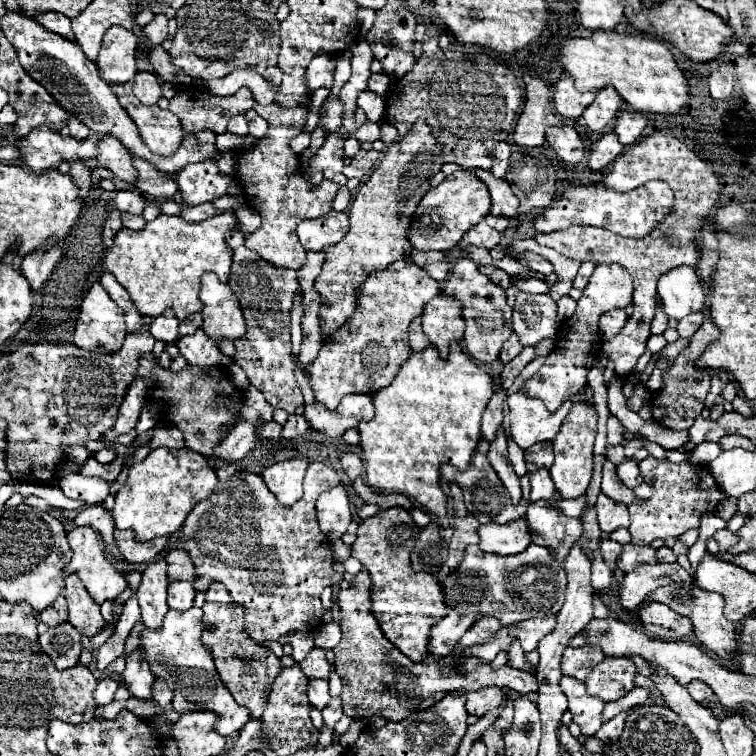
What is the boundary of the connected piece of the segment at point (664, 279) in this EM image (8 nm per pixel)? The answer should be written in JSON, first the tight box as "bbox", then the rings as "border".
{"bbox":[657,266,707,320],"border":[[[689,266],[669,270],[665,276],[661,276],[657,292],[663,312],[675,320],[681,320],[693,312],[701,312],[707,298],[695,268]]]}

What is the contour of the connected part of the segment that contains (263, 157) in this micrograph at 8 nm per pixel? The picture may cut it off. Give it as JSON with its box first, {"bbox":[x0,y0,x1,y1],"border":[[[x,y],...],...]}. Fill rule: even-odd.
{"bbox":[237,102,339,270],"border":[[[309,102],[297,104],[297,108],[281,108],[281,104],[269,104],[265,108],[257,104],[255,108],[269,122],[269,132],[259,140],[255,148],[239,150],[237,182],[241,184],[247,196],[247,202],[253,204],[253,208],[263,218],[263,224],[257,232],[247,236],[245,244],[249,250],[257,252],[263,260],[269,260],[269,264],[277,264],[277,268],[299,270],[305,264],[307,256],[301,244],[297,244],[295,228],[305,218],[327,214],[331,210],[331,202],[339,190],[339,184],[331,180],[323,180],[319,186],[309,184],[309,180],[301,174],[299,160],[297,160],[299,156],[291,152],[289,140],[305,132],[305,120],[309,116]],[[257,176],[263,176],[263,180],[259,178],[257,182]],[[321,204],[325,204],[325,208]]]}

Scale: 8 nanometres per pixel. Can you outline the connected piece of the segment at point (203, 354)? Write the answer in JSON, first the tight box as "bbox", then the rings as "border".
{"bbox":[179,328,232,366],"border":[[[199,328],[191,336],[181,336],[179,342],[179,352],[181,356],[191,364],[191,366],[231,366],[232,358],[219,352],[217,344],[205,336],[205,332]]]}

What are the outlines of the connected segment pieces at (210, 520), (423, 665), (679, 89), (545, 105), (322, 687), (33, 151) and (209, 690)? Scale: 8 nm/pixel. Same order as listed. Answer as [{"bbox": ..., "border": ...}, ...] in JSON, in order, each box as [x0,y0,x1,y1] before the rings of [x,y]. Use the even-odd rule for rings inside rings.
[{"bbox":[183,462,343,642],"border":[[[311,462],[305,474],[305,494],[289,508],[277,504],[277,498],[269,492],[261,476],[253,472],[237,468],[235,464],[223,464],[217,466],[217,476],[221,482],[221,500],[199,502],[189,512],[183,524],[183,548],[193,558],[199,576],[193,586],[197,590],[207,590],[211,582],[223,582],[233,602],[247,608],[245,626],[255,642],[279,640],[289,632],[311,632],[311,626],[315,626],[325,612],[321,602],[323,588],[333,586],[343,578],[339,572],[333,570],[333,550],[325,534],[319,530],[319,522],[315,516],[317,498],[325,490],[341,484],[337,472],[325,462]]]},{"bbox":[333,570,537,720],"border":[[[361,570],[351,586],[347,590],[339,590],[339,610],[341,610],[341,642],[333,648],[335,652],[335,670],[343,680],[343,692],[341,702],[343,710],[349,716],[357,718],[371,718],[375,714],[381,714],[387,720],[399,720],[403,712],[411,710],[427,710],[437,700],[441,700],[451,690],[473,690],[483,686],[507,686],[521,694],[537,690],[537,680],[531,672],[515,670],[509,664],[505,664],[499,670],[493,670],[491,664],[477,660],[475,656],[461,656],[459,652],[453,652],[443,658],[427,656],[423,662],[415,664],[411,662],[401,650],[397,650],[381,632],[377,620],[371,612],[371,600],[369,600],[369,572]],[[457,660],[461,662],[463,670],[457,670]],[[447,662],[451,664],[451,670],[447,676],[441,676],[441,668],[437,664]]]},{"bbox":[561,30,689,114],"border":[[[597,30],[587,36],[577,36],[563,42],[561,62],[563,68],[575,78],[575,86],[581,92],[601,90],[613,84],[621,98],[637,112],[681,114],[689,104],[687,78],[679,70],[673,54],[657,40]]]},{"bbox":[513,76,563,146],"border":[[[535,76],[525,78],[525,108],[517,120],[513,140],[519,146],[541,146],[549,126],[561,126],[563,120],[553,112],[553,100],[547,84]]]},{"bbox":[307,680,331,710],"border":[[[311,680],[309,688],[307,688],[307,694],[309,694],[309,700],[311,700],[313,708],[317,708],[317,710],[323,710],[327,706],[327,702],[331,700],[327,680]]]},{"bbox":[23,124,105,172],"border":[[[41,124],[33,128],[23,140],[23,160],[25,164],[39,172],[45,168],[55,168],[61,160],[89,160],[97,158],[97,144],[105,136],[91,134],[85,140],[77,140],[73,136],[61,136],[57,130]]]},{"bbox":[139,606,249,738],"border":[[[197,606],[185,612],[169,610],[165,616],[165,624],[157,632],[153,632],[151,628],[143,628],[139,650],[147,658],[153,676],[165,678],[165,682],[173,690],[175,696],[171,706],[175,712],[181,714],[185,710],[213,710],[215,706],[221,704],[221,716],[215,722],[215,730],[227,738],[233,736],[245,722],[249,722],[249,710],[241,708],[233,700],[233,696],[229,694],[229,690],[225,688],[215,670],[209,650],[201,644],[201,632],[203,632],[201,616],[203,612]]]}]

